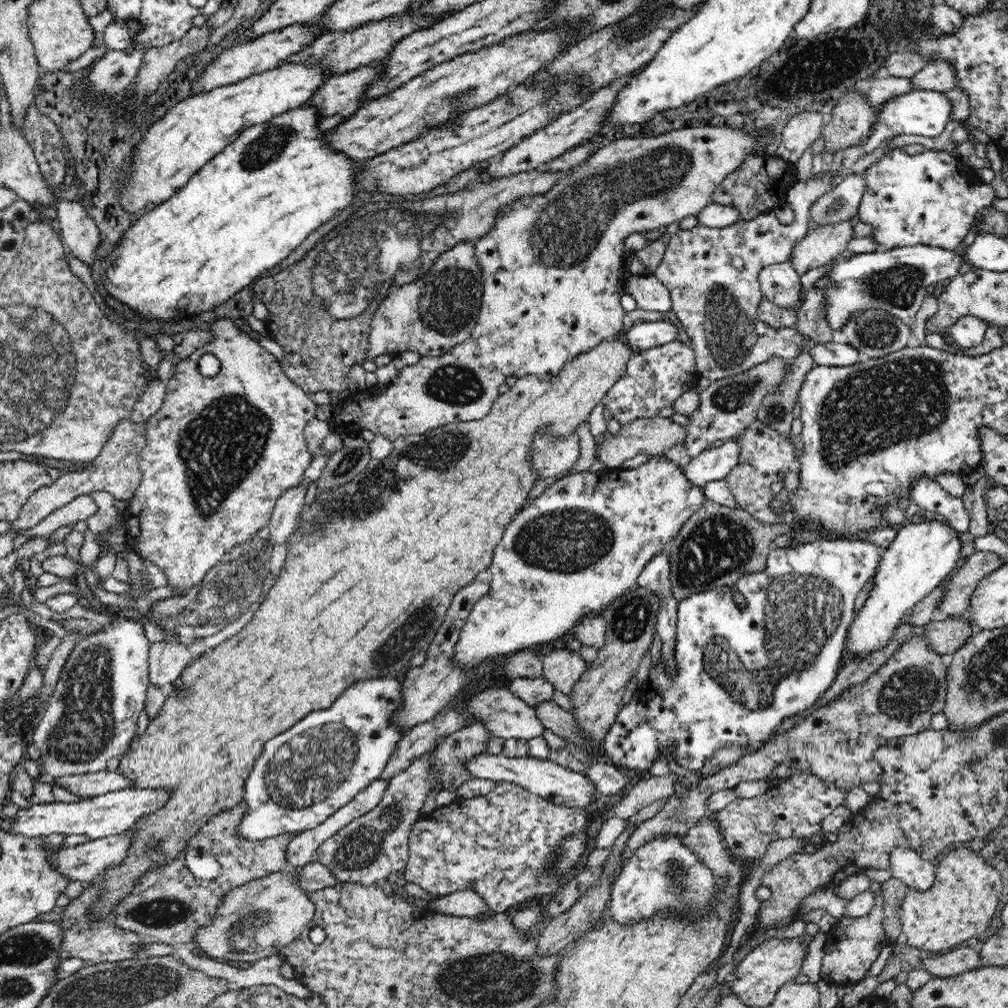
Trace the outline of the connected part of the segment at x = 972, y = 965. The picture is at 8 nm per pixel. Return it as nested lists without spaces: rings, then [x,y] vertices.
[[[954,948],[953,952],[939,958],[924,960],[924,968],[933,978],[951,977],[964,971],[982,967],[980,953],[972,948]]]

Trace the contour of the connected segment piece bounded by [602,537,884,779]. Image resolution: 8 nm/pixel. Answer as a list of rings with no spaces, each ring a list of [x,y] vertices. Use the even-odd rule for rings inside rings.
[[[865,537],[859,538],[826,538],[811,543],[802,543],[795,547],[776,547],[773,546],[767,556],[766,566],[756,574],[746,574],[742,576],[736,584],[734,590],[740,592],[745,599],[745,606],[740,607],[734,597],[732,597],[732,587],[718,587],[708,592],[699,592],[695,595],[688,596],[678,602],[677,610],[677,639],[675,642],[675,657],[677,660],[677,673],[672,677],[666,675],[664,667],[660,664],[658,667],[651,668],[648,680],[643,686],[637,689],[632,697],[630,704],[623,706],[616,717],[616,722],[611,726],[608,734],[602,740],[602,747],[605,751],[605,758],[620,768],[627,768],[630,773],[642,779],[650,775],[648,769],[655,758],[658,758],[658,748],[660,752],[668,752],[672,744],[675,744],[674,760],[688,770],[698,771],[698,768],[712,756],[714,750],[722,746],[758,746],[762,740],[766,740],[776,726],[792,716],[798,714],[800,710],[810,708],[834,682],[837,672],[841,668],[842,650],[844,650],[844,640],[848,626],[854,616],[854,600],[860,594],[864,584],[874,578],[877,566],[881,560],[883,548],[875,543],[868,541]]]

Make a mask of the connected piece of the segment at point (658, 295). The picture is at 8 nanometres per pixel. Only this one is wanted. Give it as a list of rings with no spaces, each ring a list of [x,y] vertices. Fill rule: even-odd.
[[[624,274],[623,290],[632,295],[638,308],[646,311],[672,311],[672,296],[664,282],[660,282],[654,274]]]

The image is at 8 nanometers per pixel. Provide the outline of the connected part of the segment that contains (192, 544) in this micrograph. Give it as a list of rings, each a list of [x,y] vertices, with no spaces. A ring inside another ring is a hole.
[[[220,319],[212,326],[207,327],[216,335],[216,342],[196,349],[186,359],[182,359],[175,368],[173,378],[165,384],[165,397],[161,409],[146,422],[146,447],[138,455],[139,470],[141,471],[140,484],[134,490],[134,496],[127,501],[127,509],[121,513],[123,524],[130,536],[134,536],[136,546],[143,558],[164,571],[170,586],[177,586],[184,590],[191,589],[199,584],[207,572],[234,547],[251,541],[264,527],[269,525],[276,501],[288,490],[301,485],[302,476],[310,466],[312,456],[307,448],[304,428],[309,420],[316,416],[317,404],[312,402],[308,393],[294,382],[291,382],[284,373],[282,366],[272,353],[260,346],[259,342],[243,334],[231,320]],[[202,355],[216,355],[220,360],[221,370],[217,376],[204,377],[200,373],[200,358]]]

